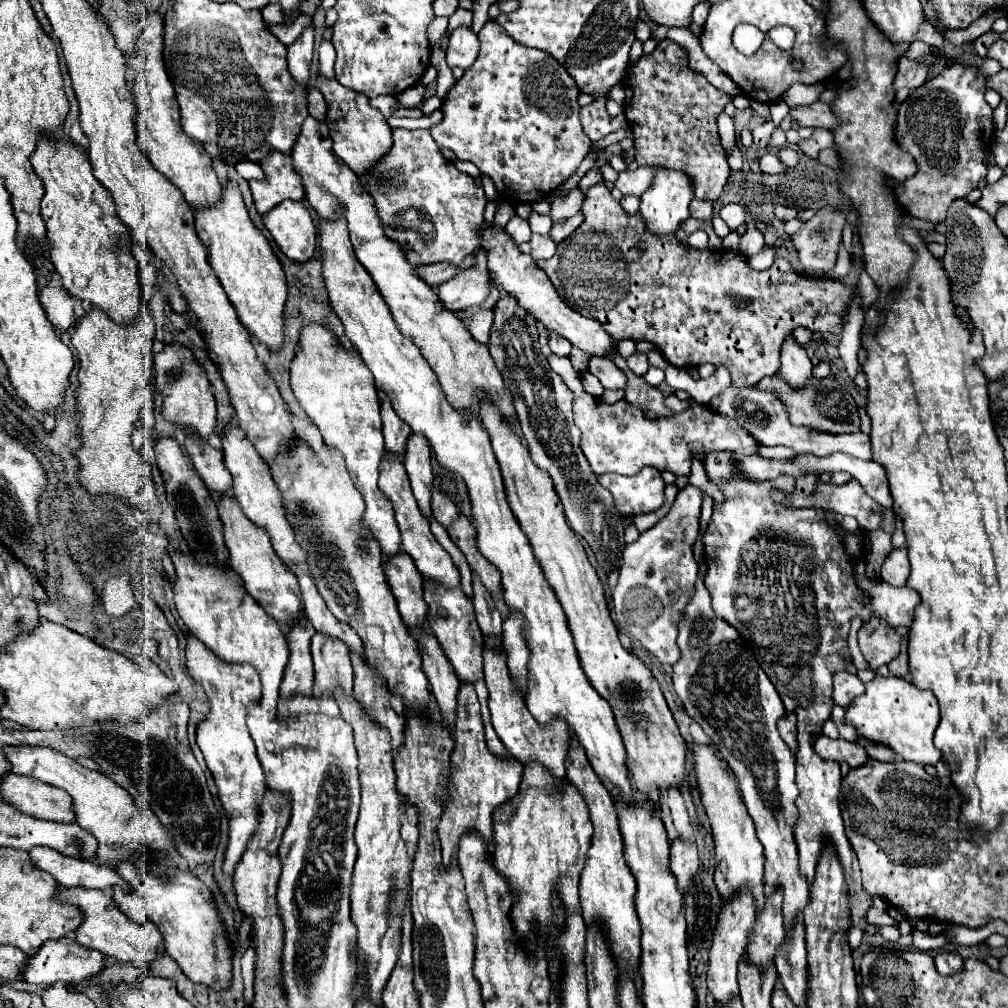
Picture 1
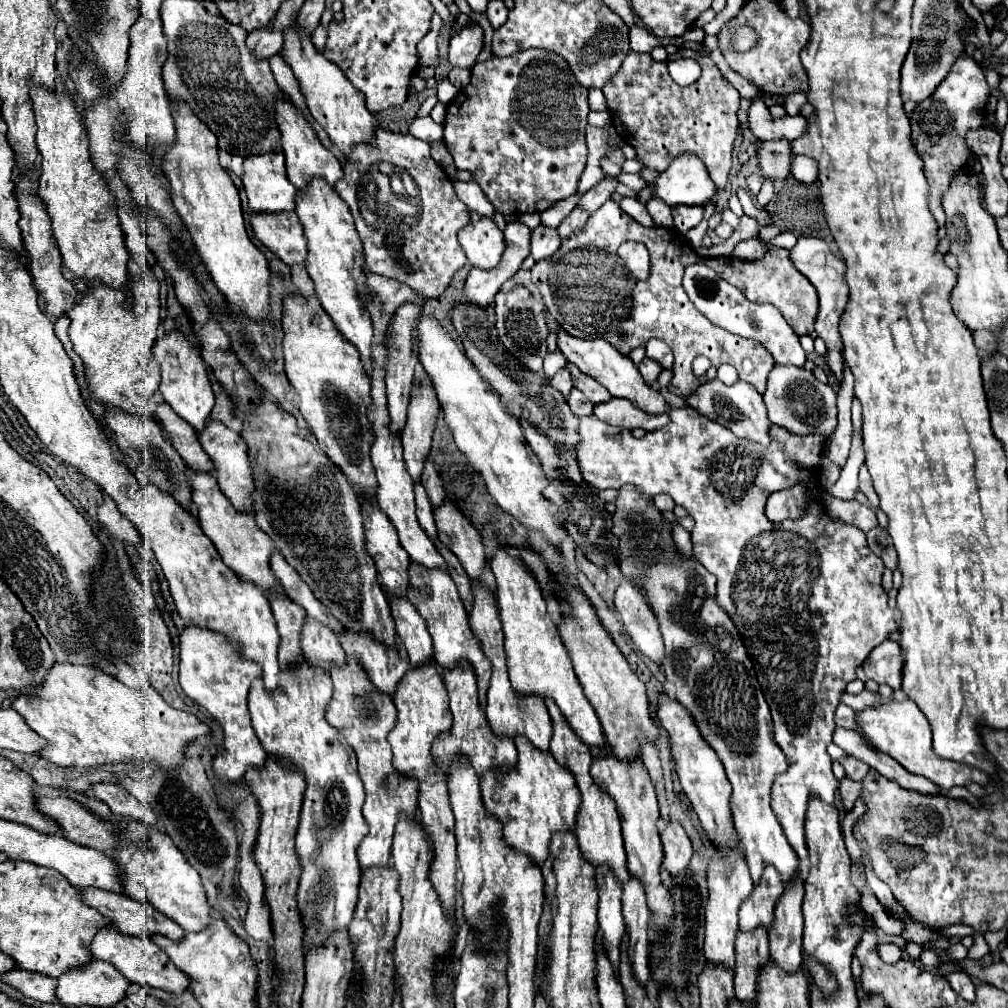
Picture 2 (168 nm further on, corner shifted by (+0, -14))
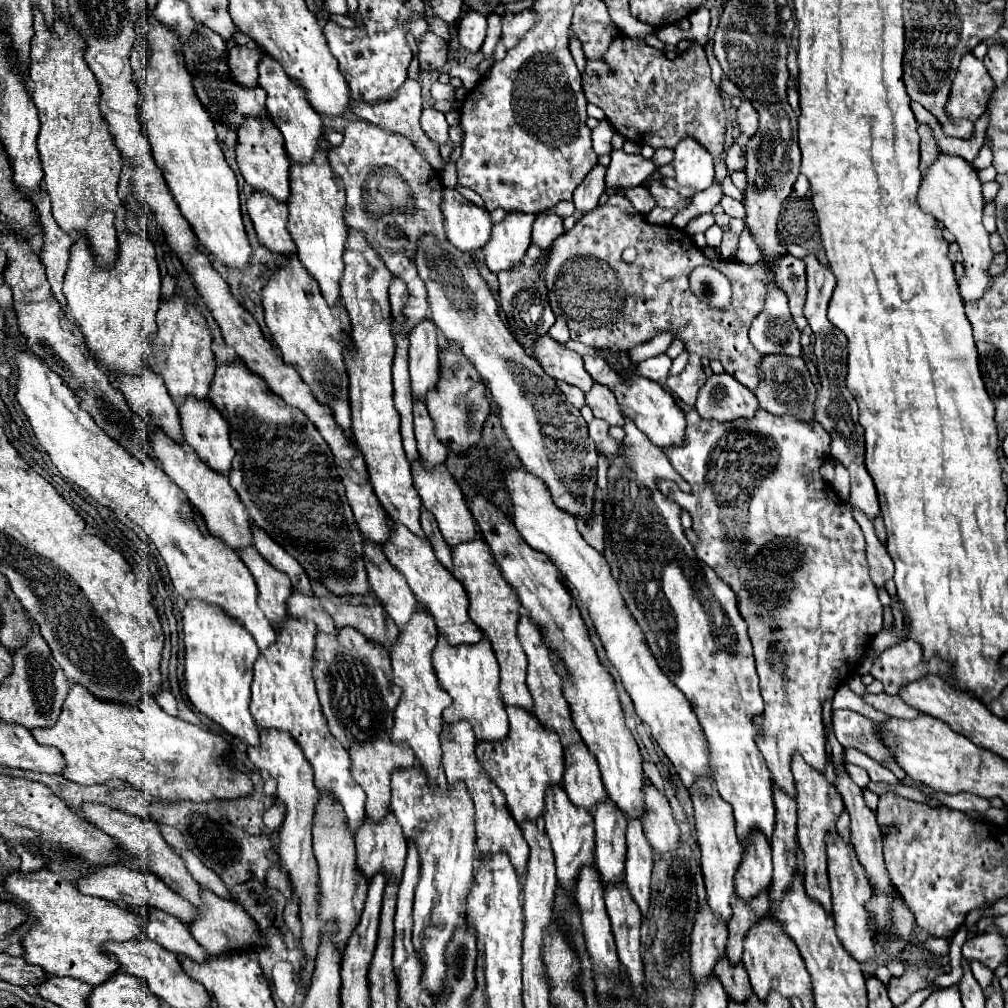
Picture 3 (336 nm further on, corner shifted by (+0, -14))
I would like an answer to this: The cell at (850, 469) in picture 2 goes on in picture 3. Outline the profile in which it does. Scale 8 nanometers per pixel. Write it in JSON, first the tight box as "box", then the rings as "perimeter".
{"box":[847,500,893,586],"perimeter":[[[847,500],[847,508],[849,508],[849,512],[853,512],[853,518],[857,520],[857,524],[861,526],[861,530],[863,530],[863,534],[865,534],[871,578],[873,578],[875,586],[885,586],[885,582],[887,582],[889,578],[893,578],[893,560],[891,560],[891,556],[887,554],[885,546],[883,546],[883,544],[879,542],[879,538],[875,536],[873,522],[871,522],[859,508],[855,508],[849,500]]]}

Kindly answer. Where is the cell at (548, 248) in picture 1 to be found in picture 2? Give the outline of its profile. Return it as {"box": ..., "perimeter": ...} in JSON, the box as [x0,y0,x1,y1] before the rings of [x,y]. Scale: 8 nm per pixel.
{"box":[531,224,561,260],"perimeter":[[[539,224],[535,230],[531,230],[531,256],[535,260],[543,260],[547,256],[553,256],[561,246],[561,238],[557,228],[547,228]]]}

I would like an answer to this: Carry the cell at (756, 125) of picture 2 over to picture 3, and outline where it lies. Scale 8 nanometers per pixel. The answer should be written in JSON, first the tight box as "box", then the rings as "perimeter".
{"box":[737,102,759,136],"perimeter":[[[743,102],[737,110],[737,122],[739,122],[739,128],[745,136],[753,136],[759,128],[759,112],[753,108],[751,102]]]}

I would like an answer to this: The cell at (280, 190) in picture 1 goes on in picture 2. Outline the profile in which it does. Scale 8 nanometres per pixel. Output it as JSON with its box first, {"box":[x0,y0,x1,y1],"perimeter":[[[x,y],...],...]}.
{"box":[243,152,297,212],"perimeter":[[[283,152],[247,158],[243,162],[243,186],[253,212],[295,210],[297,188],[287,180]]]}

